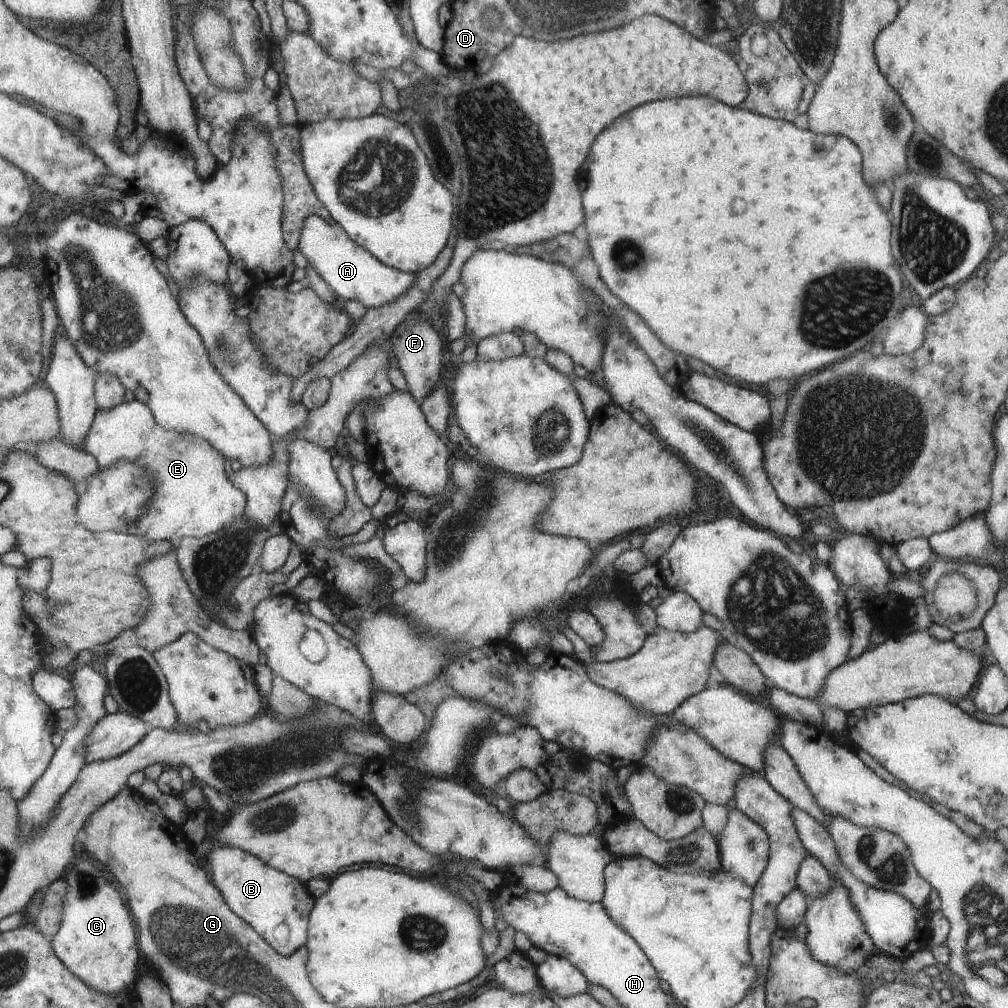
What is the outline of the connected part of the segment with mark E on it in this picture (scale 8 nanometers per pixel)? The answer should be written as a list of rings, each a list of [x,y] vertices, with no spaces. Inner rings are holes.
[[[140,401],[122,402],[111,409],[98,409],[93,423],[80,448],[90,453],[100,471],[108,471],[119,463],[132,463],[141,467],[151,479],[153,491],[135,521],[127,524],[129,535],[149,541],[177,541],[182,537],[200,538],[230,524],[245,510],[245,496],[228,480],[224,472],[225,458],[199,436],[169,431],[156,424],[152,412]]]

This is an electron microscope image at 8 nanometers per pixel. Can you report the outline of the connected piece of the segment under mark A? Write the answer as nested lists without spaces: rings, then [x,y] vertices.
[[[310,215],[304,221],[298,249],[335,294],[349,301],[358,300],[366,308],[395,301],[412,286],[415,279],[415,274],[403,273],[382,264],[371,252],[356,244],[336,222],[330,224],[316,215]]]

